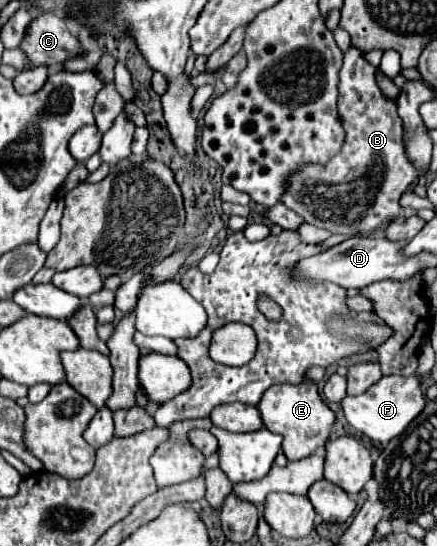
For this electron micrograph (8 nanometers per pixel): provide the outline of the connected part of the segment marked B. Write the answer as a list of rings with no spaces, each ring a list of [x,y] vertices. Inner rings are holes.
[[[351,46],[343,56],[343,68],[339,72],[339,118],[345,130],[345,142],[341,150],[327,162],[327,164],[301,164],[295,172],[289,174],[287,190],[281,196],[281,202],[297,212],[305,222],[313,226],[321,226],[331,234],[359,234],[377,230],[383,226],[385,220],[395,220],[401,216],[401,194],[407,186],[419,178],[421,170],[413,166],[409,156],[405,154],[405,128],[403,120],[397,114],[397,102],[389,100],[375,80],[375,70],[369,62],[365,62],[361,50]]]

